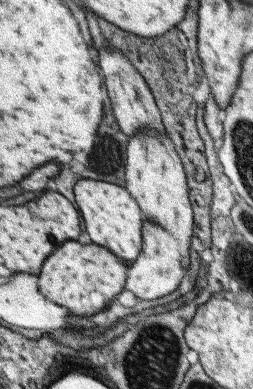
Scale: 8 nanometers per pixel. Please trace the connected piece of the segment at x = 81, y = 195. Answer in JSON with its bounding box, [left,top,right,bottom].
[75,178,146,262]

